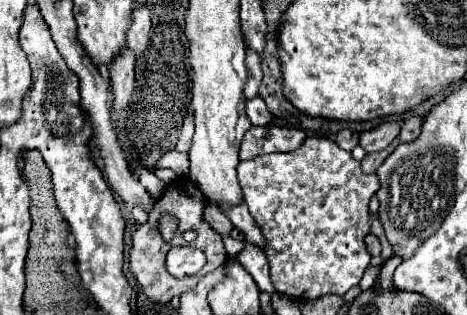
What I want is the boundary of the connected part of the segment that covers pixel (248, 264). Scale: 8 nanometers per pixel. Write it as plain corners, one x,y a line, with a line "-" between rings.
247,242
245,248
237,254
237,260
253,276
253,280
257,282
257,286
259,286
261,292
275,294
275,290
271,286
271,280
269,280
269,264
267,264
265,252
259,246
253,246
253,244

